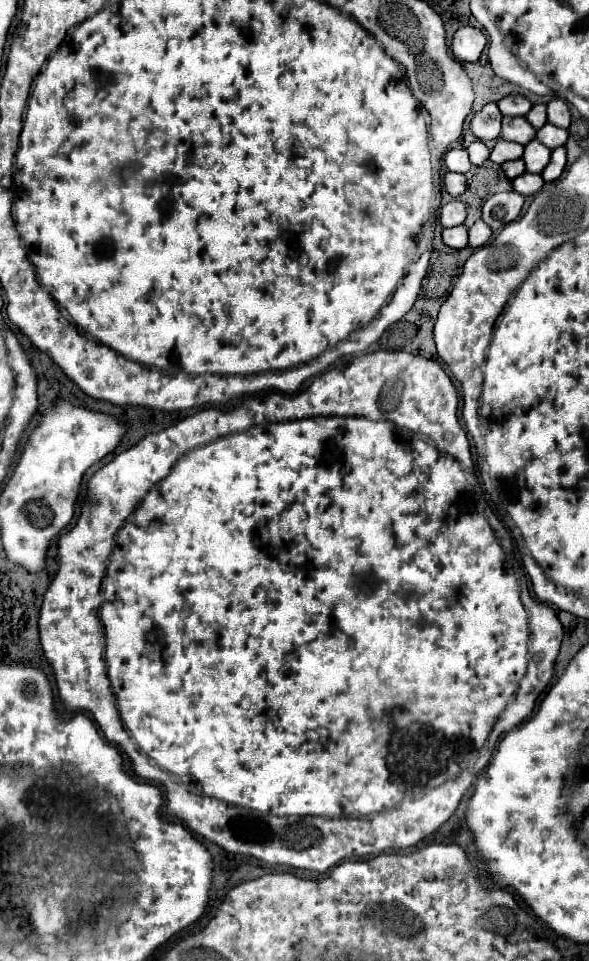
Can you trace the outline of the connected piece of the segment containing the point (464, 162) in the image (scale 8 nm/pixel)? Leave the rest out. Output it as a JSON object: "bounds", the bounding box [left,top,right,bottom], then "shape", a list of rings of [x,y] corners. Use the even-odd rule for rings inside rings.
{"bounds":[445,150,471,172],"shape":[[[449,150],[445,154],[445,166],[447,170],[451,172],[467,172],[471,168],[471,162],[469,162],[469,156],[467,156],[467,150]],[[459,166],[469,166],[469,168],[459,168]]]}

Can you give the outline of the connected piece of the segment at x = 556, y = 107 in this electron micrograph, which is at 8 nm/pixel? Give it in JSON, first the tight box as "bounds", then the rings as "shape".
{"bounds":[547,98,571,128],"shape":[[[553,98],[553,100],[547,104],[547,120],[549,120],[553,126],[569,128],[571,112],[569,112],[567,102],[561,100],[561,98]]]}

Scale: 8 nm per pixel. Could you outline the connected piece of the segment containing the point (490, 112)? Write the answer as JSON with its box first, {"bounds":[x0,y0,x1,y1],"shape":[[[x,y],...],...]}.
{"bounds":[471,102,503,140],"shape":[[[495,102],[485,104],[471,120],[471,132],[475,134],[477,140],[497,140],[501,132],[501,118],[503,114],[499,112]]]}

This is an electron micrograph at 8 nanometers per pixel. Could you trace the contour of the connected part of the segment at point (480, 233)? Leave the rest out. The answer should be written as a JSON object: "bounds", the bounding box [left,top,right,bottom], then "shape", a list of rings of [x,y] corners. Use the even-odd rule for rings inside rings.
{"bounds":[469,220,491,248],"shape":[[[477,220],[471,228],[469,228],[469,246],[471,248],[479,248],[483,246],[487,240],[491,238],[491,230],[483,220]]]}

